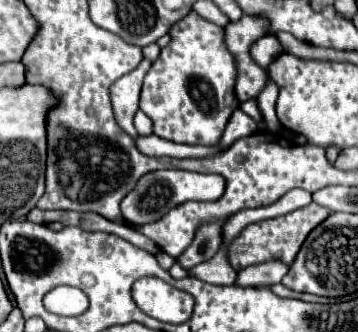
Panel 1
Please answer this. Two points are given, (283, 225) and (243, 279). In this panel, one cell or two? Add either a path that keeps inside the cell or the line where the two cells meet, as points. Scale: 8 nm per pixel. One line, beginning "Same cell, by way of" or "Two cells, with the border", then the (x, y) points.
Two cells, with the border (237, 272), (253, 265), (269, 262), (270, 260), (279, 260), (280, 262), (285, 262), (286, 264), (290, 265)

